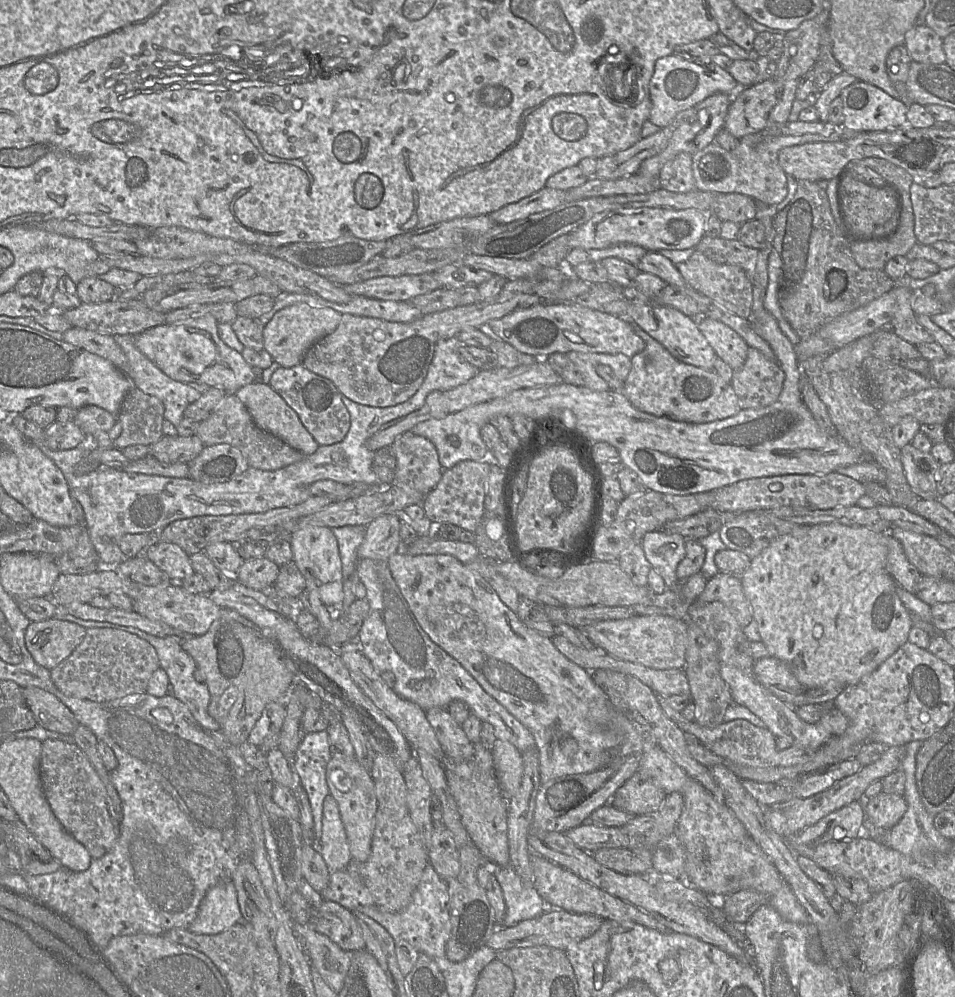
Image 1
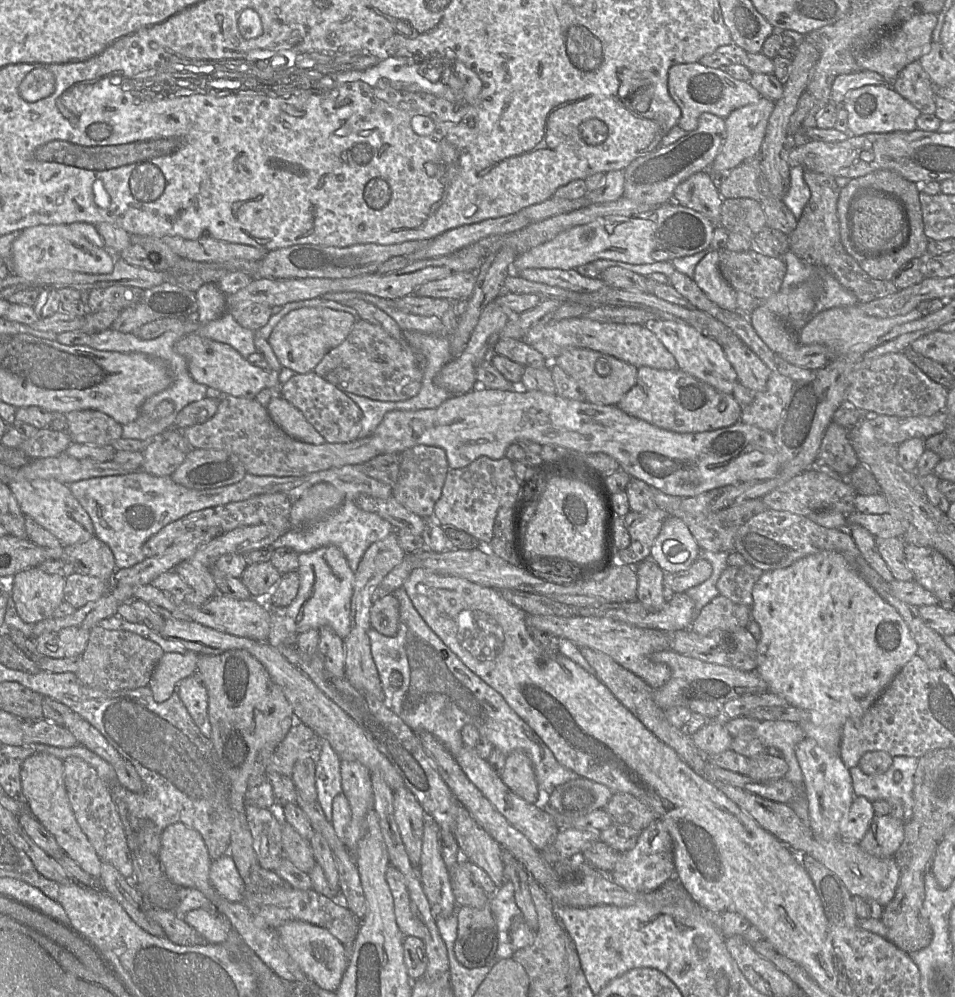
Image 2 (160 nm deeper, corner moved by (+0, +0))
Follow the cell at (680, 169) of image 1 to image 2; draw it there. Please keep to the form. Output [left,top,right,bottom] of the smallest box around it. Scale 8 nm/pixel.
[669,171,723,226]

